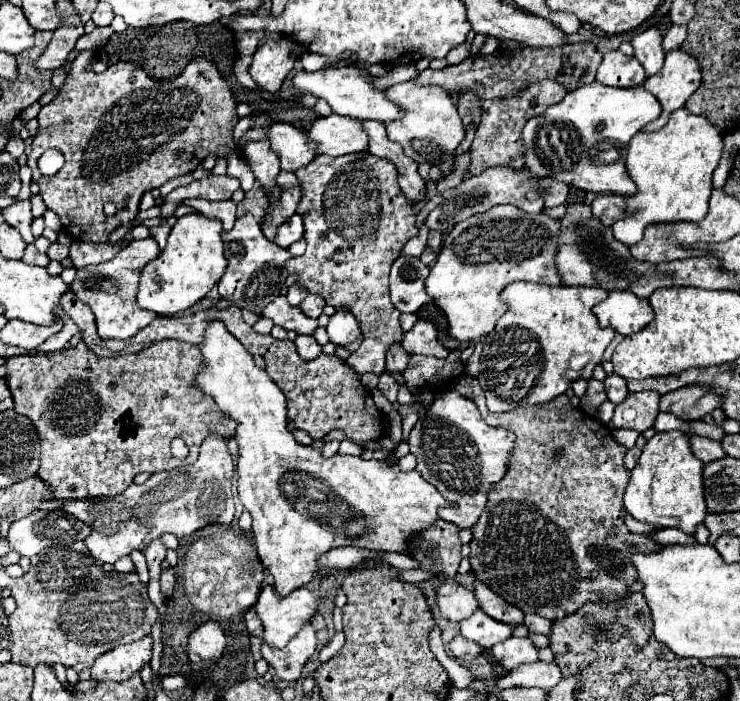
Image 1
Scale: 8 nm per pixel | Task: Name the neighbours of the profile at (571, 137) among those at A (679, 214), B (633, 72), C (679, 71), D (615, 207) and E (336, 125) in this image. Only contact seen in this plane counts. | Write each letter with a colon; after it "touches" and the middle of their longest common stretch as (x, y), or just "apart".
A: touches (626, 166)
B: touches (617, 86)
C: touches (657, 101)
D: touches (614, 194)
E: apart

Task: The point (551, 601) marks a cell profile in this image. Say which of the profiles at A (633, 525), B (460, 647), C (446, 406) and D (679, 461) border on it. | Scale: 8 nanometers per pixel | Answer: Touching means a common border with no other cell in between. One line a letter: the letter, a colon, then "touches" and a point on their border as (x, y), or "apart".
A: touches (629, 529)
B: apart
C: touches (494, 426)
D: touches (624, 492)

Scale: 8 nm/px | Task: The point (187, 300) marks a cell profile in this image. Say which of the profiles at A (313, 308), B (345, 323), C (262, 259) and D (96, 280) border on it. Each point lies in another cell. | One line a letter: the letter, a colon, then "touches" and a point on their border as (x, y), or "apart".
A: apart
B: apart
C: touches (224, 256)
D: touches (139, 284)

